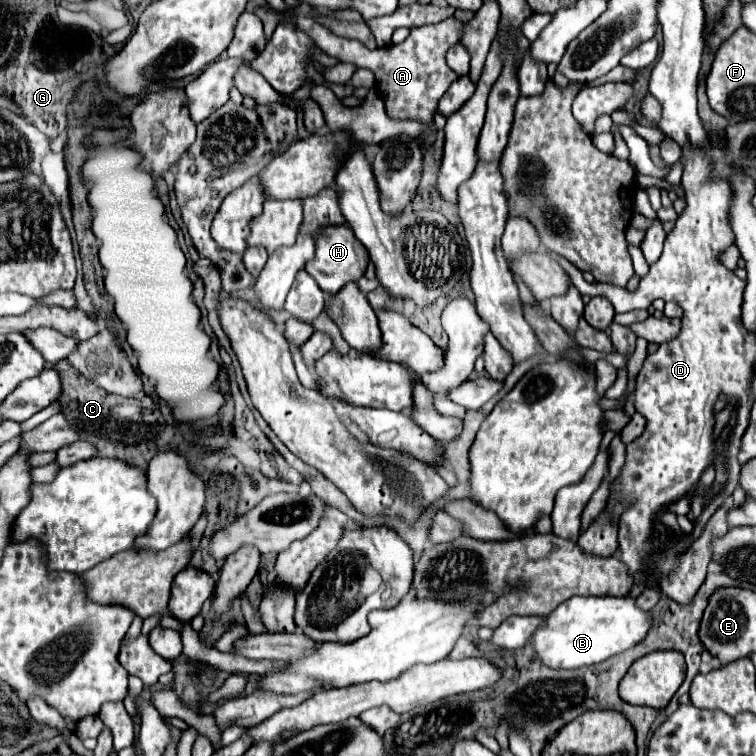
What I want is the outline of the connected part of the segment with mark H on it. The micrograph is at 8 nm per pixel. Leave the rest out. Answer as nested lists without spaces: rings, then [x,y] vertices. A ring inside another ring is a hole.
[[[327,226],[327,228],[321,230],[321,234],[317,238],[317,254],[311,262],[305,264],[305,270],[317,282],[317,286],[323,292],[335,294],[335,292],[339,292],[339,288],[343,288],[343,284],[357,282],[365,274],[367,262],[369,262],[369,252],[355,238],[351,228],[347,228],[347,226]]]

